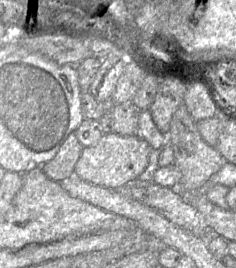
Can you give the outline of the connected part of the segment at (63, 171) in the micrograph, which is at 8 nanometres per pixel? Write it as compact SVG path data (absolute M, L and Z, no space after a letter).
M75 132L70 133L61 144L56 155L41 166L43 172L52 180L61 182L73 176L83 146L77 139Z

